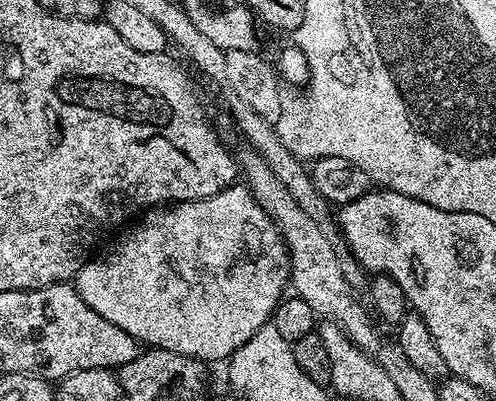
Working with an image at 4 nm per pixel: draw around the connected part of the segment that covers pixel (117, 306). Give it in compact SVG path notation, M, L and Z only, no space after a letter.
M232 185L208 199L190 199L187 203L150 208L139 221L140 223L132 231L124 230L122 232L124 235L116 241L115 247L109 248L104 255L96 254L88 258L73 280L75 290L79 292L85 305L93 309L93 313L105 317L105 321L117 325L117 329L123 329L125 333L129 333L129 337L133 337L141 345L146 345L148 348L169 349L173 353L181 353L204 361L230 360L234 351L241 349L241 345L245 345L245 341L249 341L249 337L253 337L253 333L262 329L274 316L275 306L279 304L280 299L284 298L286 291L283 290L288 290L289 287L291 258L281 233L275 228L275 222L268 217L265 209L261 209L261 205L245 185Z

